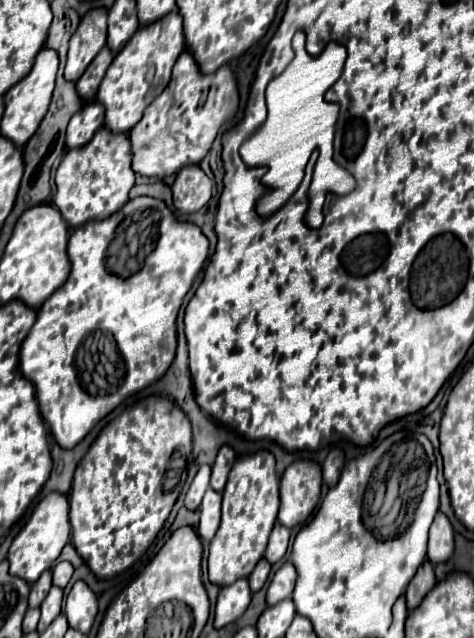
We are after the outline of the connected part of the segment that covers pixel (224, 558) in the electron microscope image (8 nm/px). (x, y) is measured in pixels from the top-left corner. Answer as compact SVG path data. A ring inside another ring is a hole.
M266 449L234 463L222 499L222 523L218 527L218 533L210 541L210 583L224 587L240 577L248 577L256 563L262 559L278 515L278 483L280 479L274 471L274 455Z

